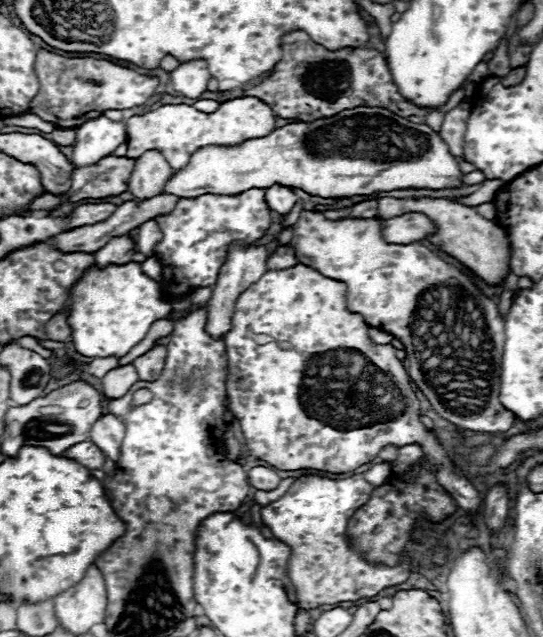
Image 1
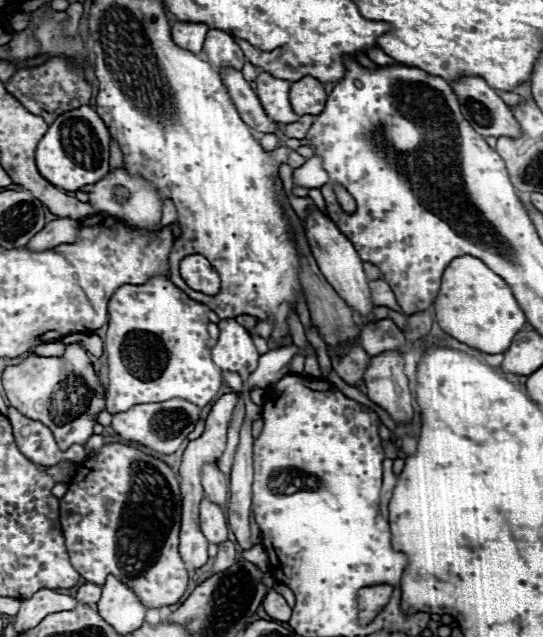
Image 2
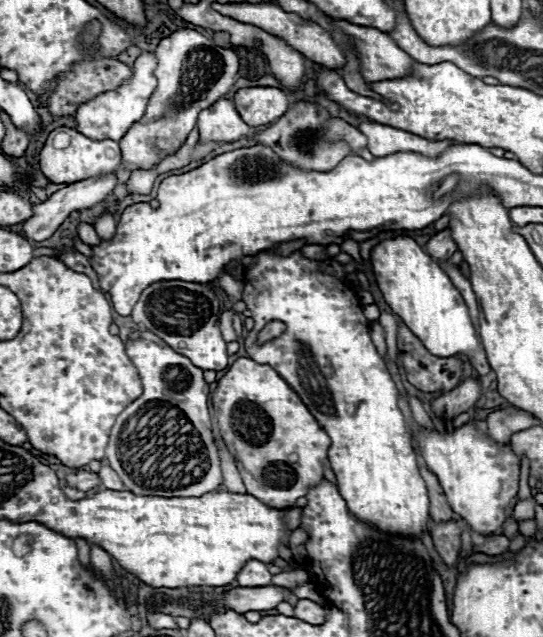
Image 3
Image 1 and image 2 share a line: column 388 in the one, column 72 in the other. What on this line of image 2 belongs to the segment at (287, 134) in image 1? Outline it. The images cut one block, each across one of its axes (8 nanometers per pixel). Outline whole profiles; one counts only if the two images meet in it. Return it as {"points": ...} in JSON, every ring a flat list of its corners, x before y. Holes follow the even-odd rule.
{"points":[[82,106,74,112,64,112,50,124,48,132,38,142,36,166,50,184,62,190,76,192,86,184,94,184,102,180,102,176,106,176,106,172,110,170,108,142,110,142,110,136,102,118,90,106]]}

